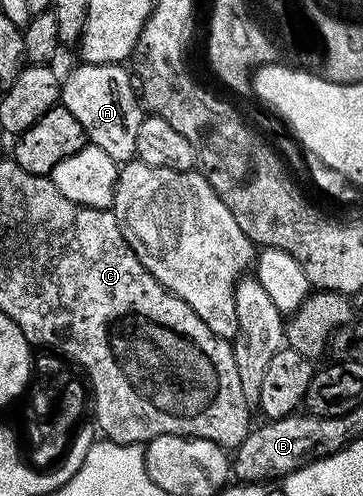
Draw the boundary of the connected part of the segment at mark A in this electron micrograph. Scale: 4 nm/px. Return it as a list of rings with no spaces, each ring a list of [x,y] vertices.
[[[81,63],[77,65],[69,76],[67,74],[64,76],[61,85],[60,106],[67,108],[75,116],[75,121],[79,121],[79,125],[83,125],[86,140],[92,146],[103,149],[103,153],[107,153],[107,157],[114,159],[117,164],[124,165],[136,156],[135,141],[138,138],[139,125],[143,118],[143,104],[135,90],[135,83],[130,72],[124,66],[116,63]]]

